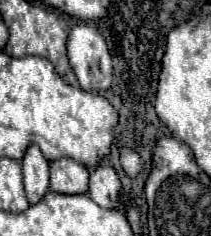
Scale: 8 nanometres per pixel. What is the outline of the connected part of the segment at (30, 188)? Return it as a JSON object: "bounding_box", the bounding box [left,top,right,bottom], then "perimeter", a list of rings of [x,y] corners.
{"bounding_box":[21,146,49,204],"perimeter":[[[29,146],[21,160],[21,166],[29,204],[37,204],[49,192],[49,162],[37,146]]]}

